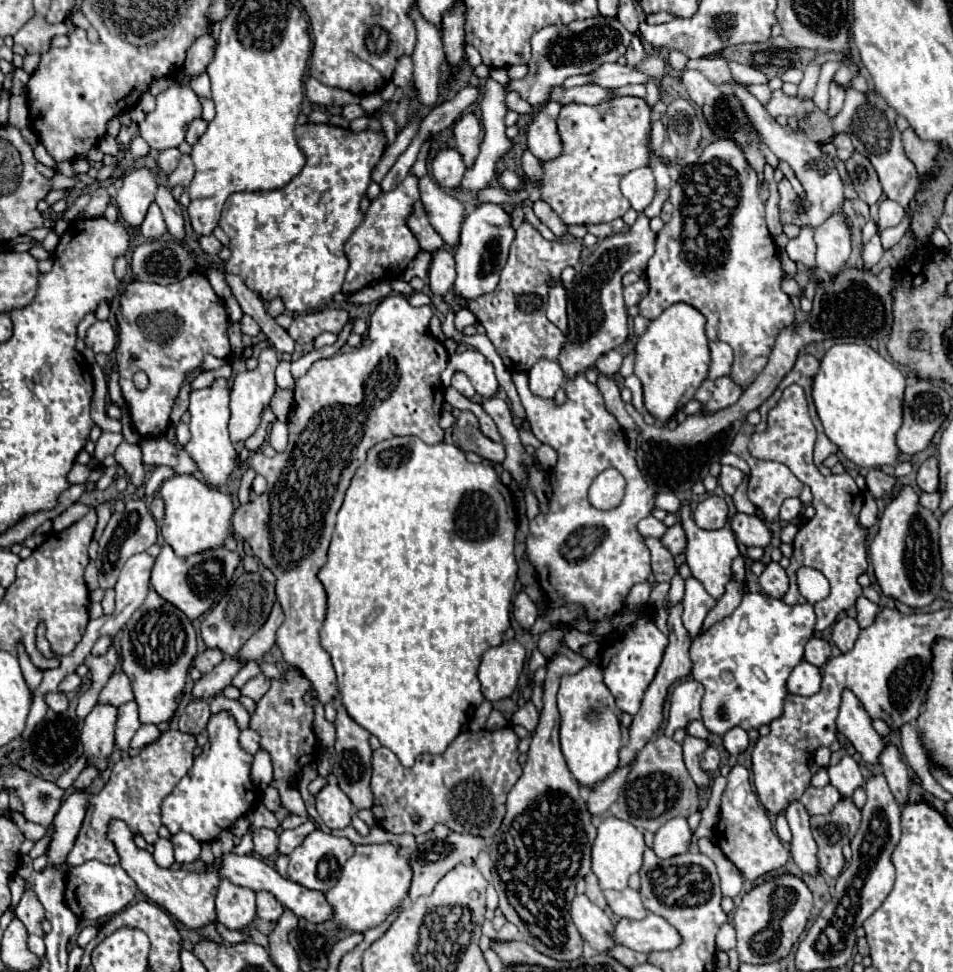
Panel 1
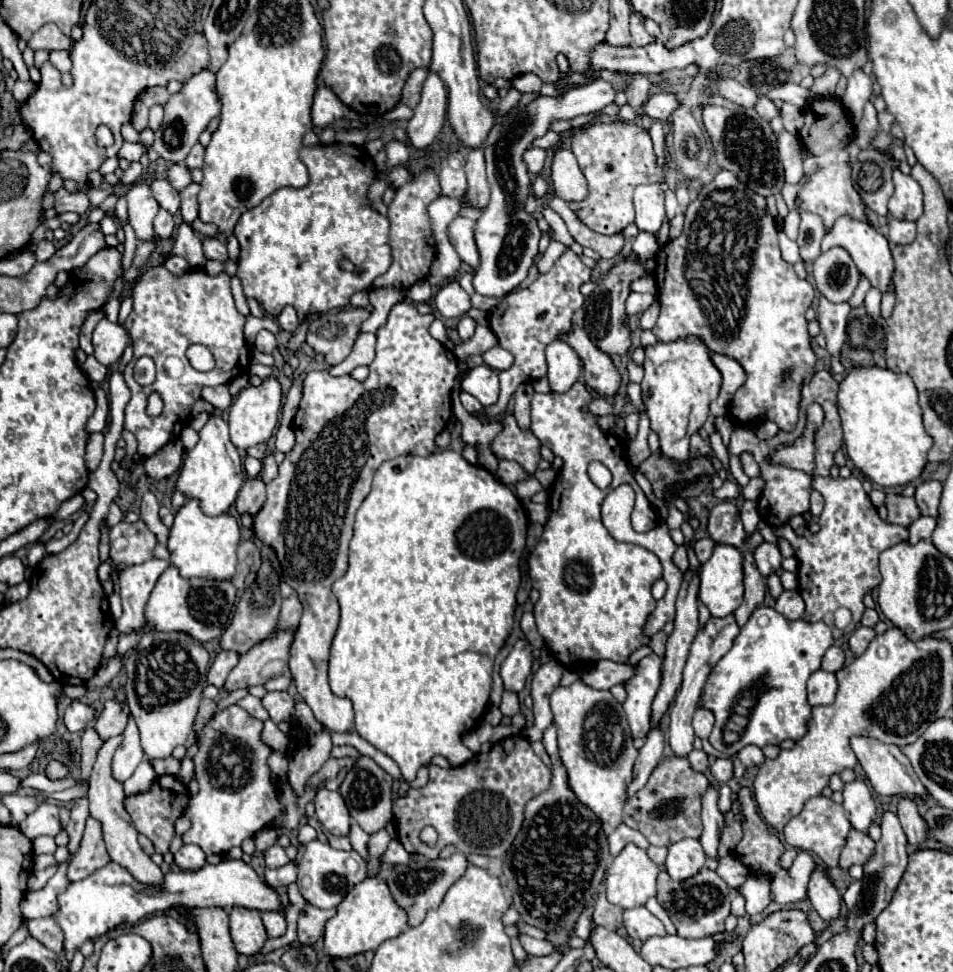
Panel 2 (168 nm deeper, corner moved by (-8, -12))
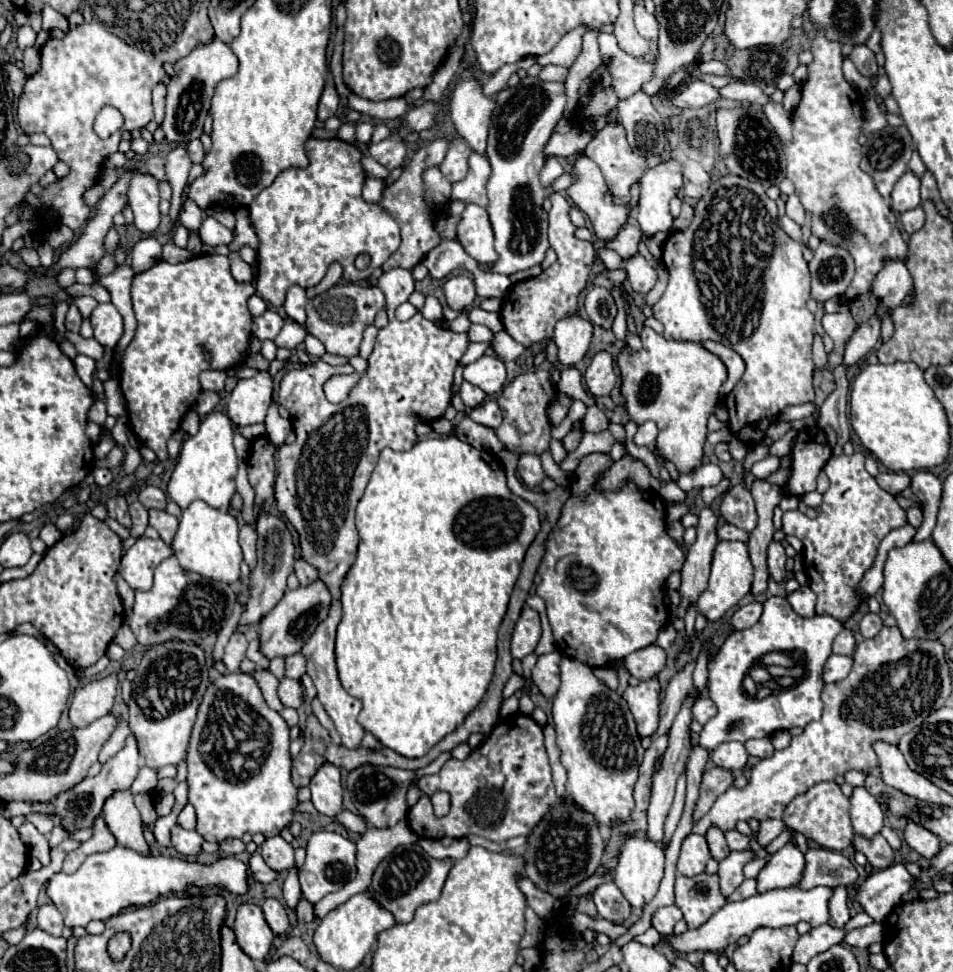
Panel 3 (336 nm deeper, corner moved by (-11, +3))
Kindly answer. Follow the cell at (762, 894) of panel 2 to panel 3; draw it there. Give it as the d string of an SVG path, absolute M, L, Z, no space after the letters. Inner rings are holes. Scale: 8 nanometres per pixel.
M792 843L784 845L780 851L776 851L770 861L764 865L764 869L758 875L758 893L780 889L780 887L794 887L800 883L804 873L804 855L800 849Z

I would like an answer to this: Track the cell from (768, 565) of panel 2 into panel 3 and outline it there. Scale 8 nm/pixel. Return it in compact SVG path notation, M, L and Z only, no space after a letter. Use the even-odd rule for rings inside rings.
M772 543L768 549L768 567L770 567L770 577L776 583L782 583L786 579L786 553L780 543Z

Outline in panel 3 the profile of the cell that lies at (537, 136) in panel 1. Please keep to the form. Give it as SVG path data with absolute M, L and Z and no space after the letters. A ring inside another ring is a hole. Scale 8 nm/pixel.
M586 155L576 157L572 173L576 175L576 183L574 183L566 193L572 197L572 201L576 203L576 207L580 207L580 209L588 215L596 239L600 239L602 243L612 241L612 239L620 233L622 225L626 223L626 219L628 219L628 215L630 215L630 205L616 205L616 203L614 203L612 191L608 189L600 167L598 167L592 159L588 159Z

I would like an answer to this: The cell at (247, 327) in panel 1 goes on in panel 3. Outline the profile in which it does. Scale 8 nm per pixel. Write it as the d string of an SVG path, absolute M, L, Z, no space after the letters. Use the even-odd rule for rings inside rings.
M268 309L264 315L260 315L260 317L254 319L254 323L252 323L252 335L256 335L262 341L264 339L274 339L278 335L278 331L282 329L282 325L284 325L282 317L276 311Z

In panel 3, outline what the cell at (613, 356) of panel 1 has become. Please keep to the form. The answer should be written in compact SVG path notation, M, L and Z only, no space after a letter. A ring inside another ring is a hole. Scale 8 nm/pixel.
M602 351L598 353L590 367L586 369L584 373L584 379L586 379L586 387L588 391L594 395L594 397L604 397L604 395L610 395L610 391L614 389L616 385L616 375L614 375L614 369L612 369L614 361L612 357Z

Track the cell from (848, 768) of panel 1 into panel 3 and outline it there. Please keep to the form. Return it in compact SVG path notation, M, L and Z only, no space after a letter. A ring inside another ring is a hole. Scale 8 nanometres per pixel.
M856 787L850 797L850 819L856 835L864 839L872 839L874 835L878 835L884 825L884 813L878 801L864 787Z

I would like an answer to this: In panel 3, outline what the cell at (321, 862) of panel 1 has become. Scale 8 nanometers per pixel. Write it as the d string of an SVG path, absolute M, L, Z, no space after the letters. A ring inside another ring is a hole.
M318 831L312 833L308 847L306 847L306 863L302 867L300 873L300 885L302 885L302 893L310 903L320 901L322 897L326 897L328 893L340 891L344 887L344 883L356 873L356 845L332 831Z

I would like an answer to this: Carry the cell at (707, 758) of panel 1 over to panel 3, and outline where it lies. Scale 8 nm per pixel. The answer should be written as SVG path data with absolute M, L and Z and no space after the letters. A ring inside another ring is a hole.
M730 741L730 743L724 743L724 745L718 745L714 751L712 751L712 761L722 767L722 769L730 769L730 771L738 771L746 765L746 759L748 759L748 753L744 749L742 743L738 741Z

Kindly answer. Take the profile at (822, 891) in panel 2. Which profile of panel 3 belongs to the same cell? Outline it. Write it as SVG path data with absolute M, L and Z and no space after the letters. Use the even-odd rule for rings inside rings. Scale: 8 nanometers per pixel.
M836 887L836 889L834 889L834 895L832 895L832 899L830 899L830 925L832 925L832 927L842 929L842 927L848 923L850 911L848 911L846 901L848 901L846 889L844 889L844 887Z

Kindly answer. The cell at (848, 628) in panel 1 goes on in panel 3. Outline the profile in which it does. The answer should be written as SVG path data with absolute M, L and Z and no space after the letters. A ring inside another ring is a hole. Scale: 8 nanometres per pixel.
M866 613L866 615L862 617L862 621L860 621L860 633L862 633L864 639L876 637L882 627L884 627L882 619L880 619L878 615L874 615L874 613Z

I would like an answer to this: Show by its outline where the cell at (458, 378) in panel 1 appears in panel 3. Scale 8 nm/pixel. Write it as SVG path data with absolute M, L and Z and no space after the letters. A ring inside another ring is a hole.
M464 381L464 383L462 383L460 397L462 397L464 405L466 405L466 407L470 407L470 409L474 409L474 407L478 407L478 405L482 405L482 403L486 401L486 393L484 393L482 389L474 387L474 385L472 385L472 383L468 383L468 381Z

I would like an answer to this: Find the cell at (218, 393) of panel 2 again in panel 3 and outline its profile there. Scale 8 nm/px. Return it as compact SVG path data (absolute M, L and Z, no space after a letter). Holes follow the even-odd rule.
M204 371L200 375L202 389L208 389L208 391L222 391L224 389L224 381L226 381L226 373L224 371Z

